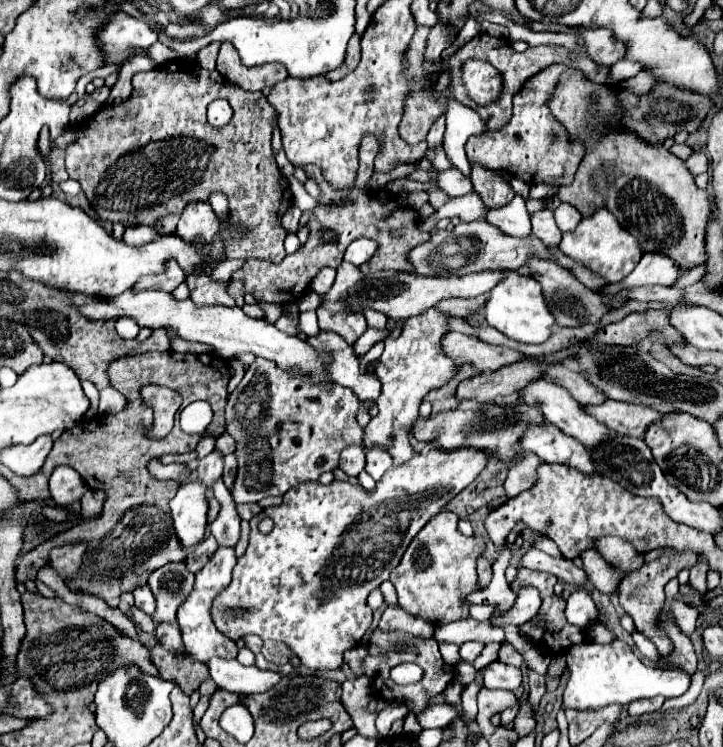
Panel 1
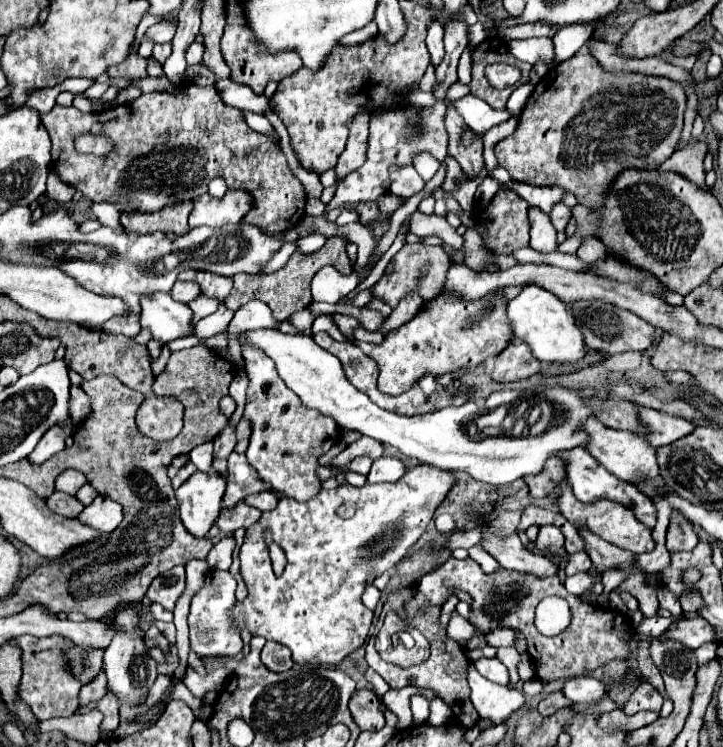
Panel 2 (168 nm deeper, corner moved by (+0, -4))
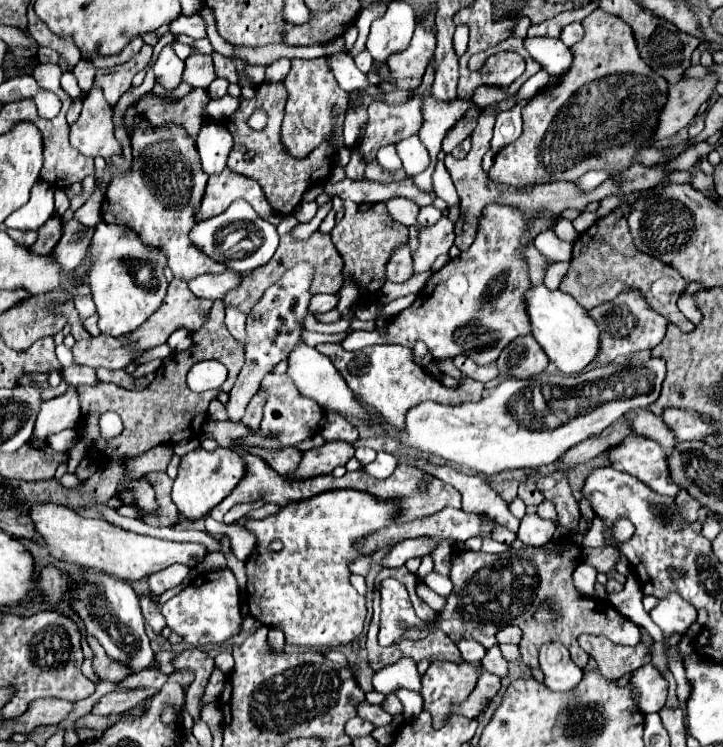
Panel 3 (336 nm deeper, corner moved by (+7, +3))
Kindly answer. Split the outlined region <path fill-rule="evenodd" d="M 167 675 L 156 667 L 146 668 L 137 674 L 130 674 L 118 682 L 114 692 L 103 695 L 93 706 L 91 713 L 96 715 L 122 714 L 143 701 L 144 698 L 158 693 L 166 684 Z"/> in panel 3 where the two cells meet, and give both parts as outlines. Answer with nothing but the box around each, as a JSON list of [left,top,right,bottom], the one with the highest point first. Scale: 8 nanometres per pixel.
[[117,667,167,691],[91,688,158,715]]

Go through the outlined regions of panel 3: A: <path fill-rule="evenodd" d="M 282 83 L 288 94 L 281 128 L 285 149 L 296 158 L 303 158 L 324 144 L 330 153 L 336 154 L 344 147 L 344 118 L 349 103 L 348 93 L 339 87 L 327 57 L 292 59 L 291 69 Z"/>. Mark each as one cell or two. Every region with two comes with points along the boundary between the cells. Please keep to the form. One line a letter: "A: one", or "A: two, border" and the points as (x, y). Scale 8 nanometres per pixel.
A: one

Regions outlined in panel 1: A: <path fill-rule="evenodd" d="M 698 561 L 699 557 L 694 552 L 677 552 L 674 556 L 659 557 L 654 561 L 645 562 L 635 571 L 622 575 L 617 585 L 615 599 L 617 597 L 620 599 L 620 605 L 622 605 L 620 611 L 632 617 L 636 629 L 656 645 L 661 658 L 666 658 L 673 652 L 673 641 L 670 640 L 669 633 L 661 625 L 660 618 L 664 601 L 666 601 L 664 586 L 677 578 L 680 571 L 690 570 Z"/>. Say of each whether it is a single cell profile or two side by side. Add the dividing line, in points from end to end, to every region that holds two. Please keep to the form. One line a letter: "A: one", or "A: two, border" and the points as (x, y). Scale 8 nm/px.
A: one

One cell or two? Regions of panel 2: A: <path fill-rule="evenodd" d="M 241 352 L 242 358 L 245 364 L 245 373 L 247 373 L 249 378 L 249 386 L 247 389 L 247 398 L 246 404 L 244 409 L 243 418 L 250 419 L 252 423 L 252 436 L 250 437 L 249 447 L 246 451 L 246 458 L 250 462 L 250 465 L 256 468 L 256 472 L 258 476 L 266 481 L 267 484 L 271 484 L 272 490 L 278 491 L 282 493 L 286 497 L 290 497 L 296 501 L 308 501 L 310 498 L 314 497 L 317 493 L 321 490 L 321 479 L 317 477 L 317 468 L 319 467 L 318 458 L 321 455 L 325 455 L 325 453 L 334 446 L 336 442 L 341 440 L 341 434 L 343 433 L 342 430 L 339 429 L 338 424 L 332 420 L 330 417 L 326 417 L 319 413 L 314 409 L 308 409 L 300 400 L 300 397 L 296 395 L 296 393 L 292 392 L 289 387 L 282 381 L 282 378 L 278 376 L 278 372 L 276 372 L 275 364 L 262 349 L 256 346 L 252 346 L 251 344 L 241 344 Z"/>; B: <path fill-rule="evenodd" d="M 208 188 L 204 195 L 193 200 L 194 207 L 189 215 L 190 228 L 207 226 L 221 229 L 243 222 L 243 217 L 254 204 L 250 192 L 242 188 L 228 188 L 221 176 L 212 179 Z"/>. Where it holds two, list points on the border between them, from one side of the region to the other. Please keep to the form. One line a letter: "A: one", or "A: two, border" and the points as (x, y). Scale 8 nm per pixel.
A: one
B: two, border (229, 188), (218, 197), (206, 192)

